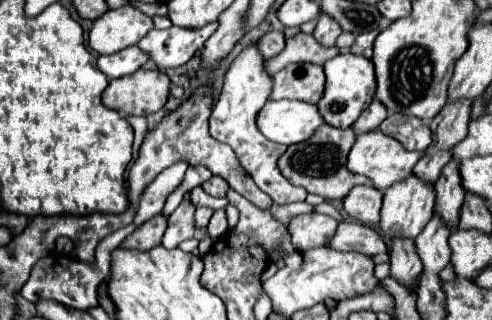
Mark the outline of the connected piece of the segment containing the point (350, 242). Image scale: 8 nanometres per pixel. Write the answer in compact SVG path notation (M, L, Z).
M338 223L338 229L334 237L326 243L328 249L334 251L354 251L354 253L364 253L364 255L376 255L384 253L386 245L380 233L374 229L362 225L362 223Z

